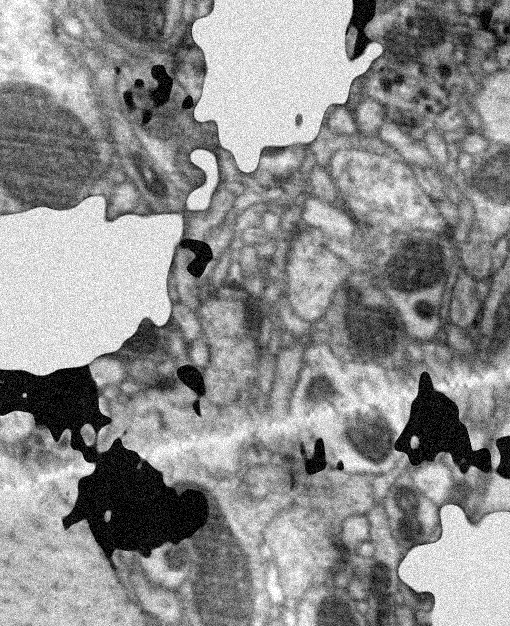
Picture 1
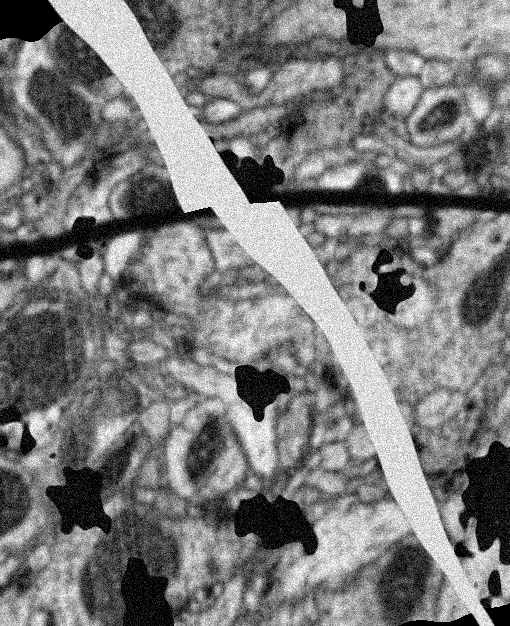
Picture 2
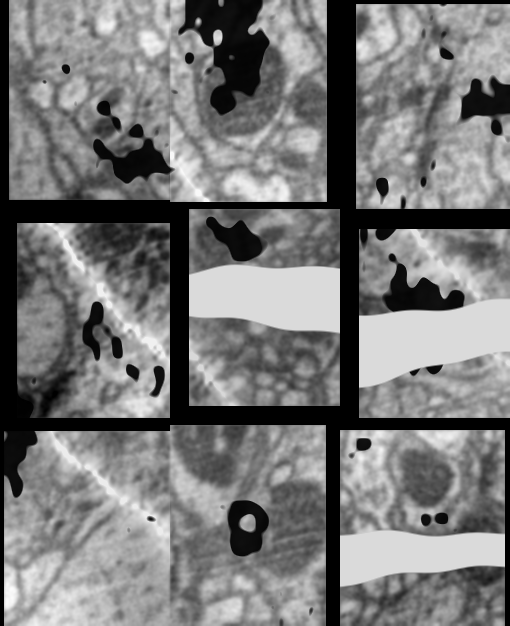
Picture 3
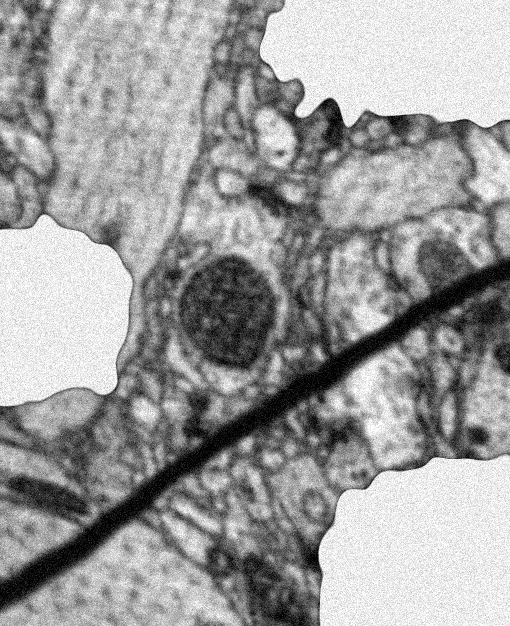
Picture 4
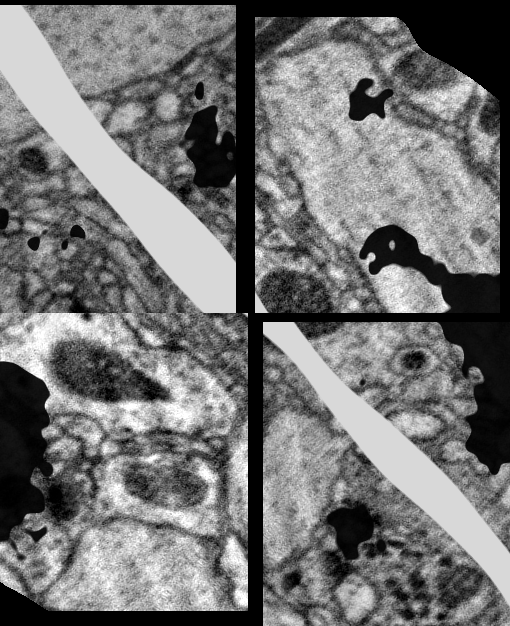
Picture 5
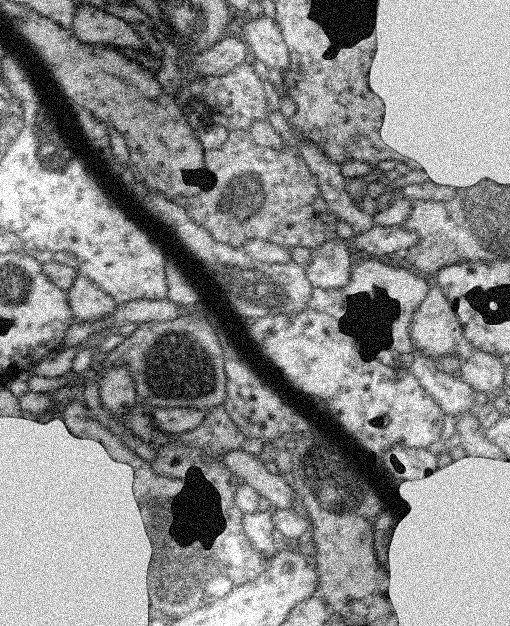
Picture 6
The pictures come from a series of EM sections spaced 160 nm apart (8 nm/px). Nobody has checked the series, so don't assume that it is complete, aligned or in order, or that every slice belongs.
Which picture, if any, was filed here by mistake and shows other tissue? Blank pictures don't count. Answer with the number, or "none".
6

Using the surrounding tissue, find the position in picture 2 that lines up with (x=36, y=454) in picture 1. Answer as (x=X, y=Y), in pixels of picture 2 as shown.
(x=456, y=462)

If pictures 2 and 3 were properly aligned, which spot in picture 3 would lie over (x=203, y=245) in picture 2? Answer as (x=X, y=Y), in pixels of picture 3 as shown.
(x=365, y=290)

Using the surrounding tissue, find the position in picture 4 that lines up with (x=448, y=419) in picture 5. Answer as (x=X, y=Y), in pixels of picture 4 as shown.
(x=251, y=119)

